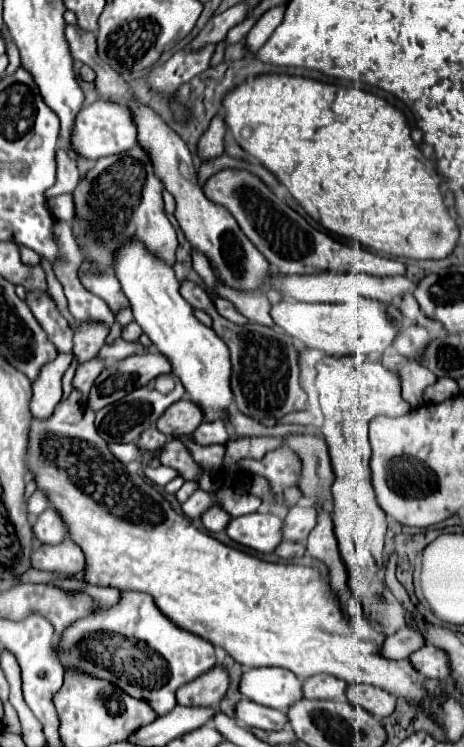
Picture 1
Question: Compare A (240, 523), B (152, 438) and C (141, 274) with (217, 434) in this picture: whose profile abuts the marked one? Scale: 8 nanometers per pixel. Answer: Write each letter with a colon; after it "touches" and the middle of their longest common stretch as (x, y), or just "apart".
A: apart
B: apart
C: touches (217, 420)

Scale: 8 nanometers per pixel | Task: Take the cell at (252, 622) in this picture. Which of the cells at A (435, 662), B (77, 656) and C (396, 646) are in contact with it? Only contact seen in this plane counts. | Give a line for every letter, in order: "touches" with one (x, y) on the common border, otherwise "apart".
A: touches (416, 671)
B: touches (169, 618)
C: touches (387, 658)

